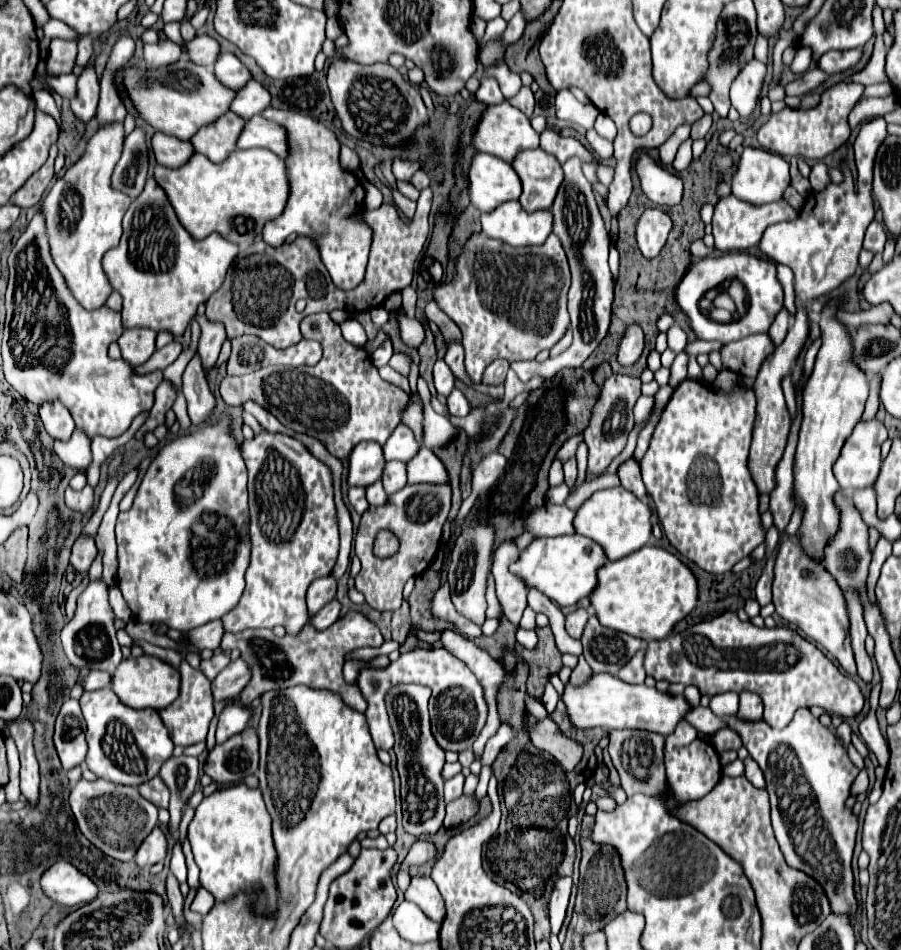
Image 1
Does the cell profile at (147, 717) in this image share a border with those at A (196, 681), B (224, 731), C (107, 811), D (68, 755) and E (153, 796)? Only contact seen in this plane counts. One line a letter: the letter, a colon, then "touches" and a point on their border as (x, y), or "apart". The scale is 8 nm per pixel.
A: touches (165, 727)
B: apart
C: touches (116, 783)
D: touches (85, 731)
E: touches (148, 780)

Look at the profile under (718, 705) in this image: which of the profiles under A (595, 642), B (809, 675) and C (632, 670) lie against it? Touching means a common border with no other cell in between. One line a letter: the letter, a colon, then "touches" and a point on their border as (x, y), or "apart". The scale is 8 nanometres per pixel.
A: apart
B: touches (724, 692)
C: apart

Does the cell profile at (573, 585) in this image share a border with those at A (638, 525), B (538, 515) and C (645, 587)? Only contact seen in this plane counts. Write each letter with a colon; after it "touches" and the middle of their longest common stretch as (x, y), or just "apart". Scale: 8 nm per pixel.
A: touches (594, 541)
B: touches (554, 536)
C: touches (596, 578)

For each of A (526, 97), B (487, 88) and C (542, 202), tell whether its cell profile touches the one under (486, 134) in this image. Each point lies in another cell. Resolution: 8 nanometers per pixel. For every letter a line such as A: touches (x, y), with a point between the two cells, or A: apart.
A: touches (518, 109)
B: touches (496, 104)
C: touches (522, 150)

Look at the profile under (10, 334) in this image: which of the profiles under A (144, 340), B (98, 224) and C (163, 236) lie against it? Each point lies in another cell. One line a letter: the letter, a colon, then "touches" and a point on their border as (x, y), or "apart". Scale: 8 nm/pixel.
A: touches (127, 362)
B: touches (59, 271)
C: touches (121, 321)

